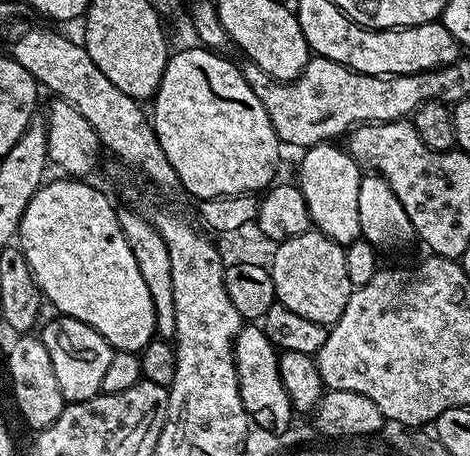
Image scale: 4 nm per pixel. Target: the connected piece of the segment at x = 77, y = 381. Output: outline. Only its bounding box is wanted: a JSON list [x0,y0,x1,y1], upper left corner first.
[41,314,111,404]

